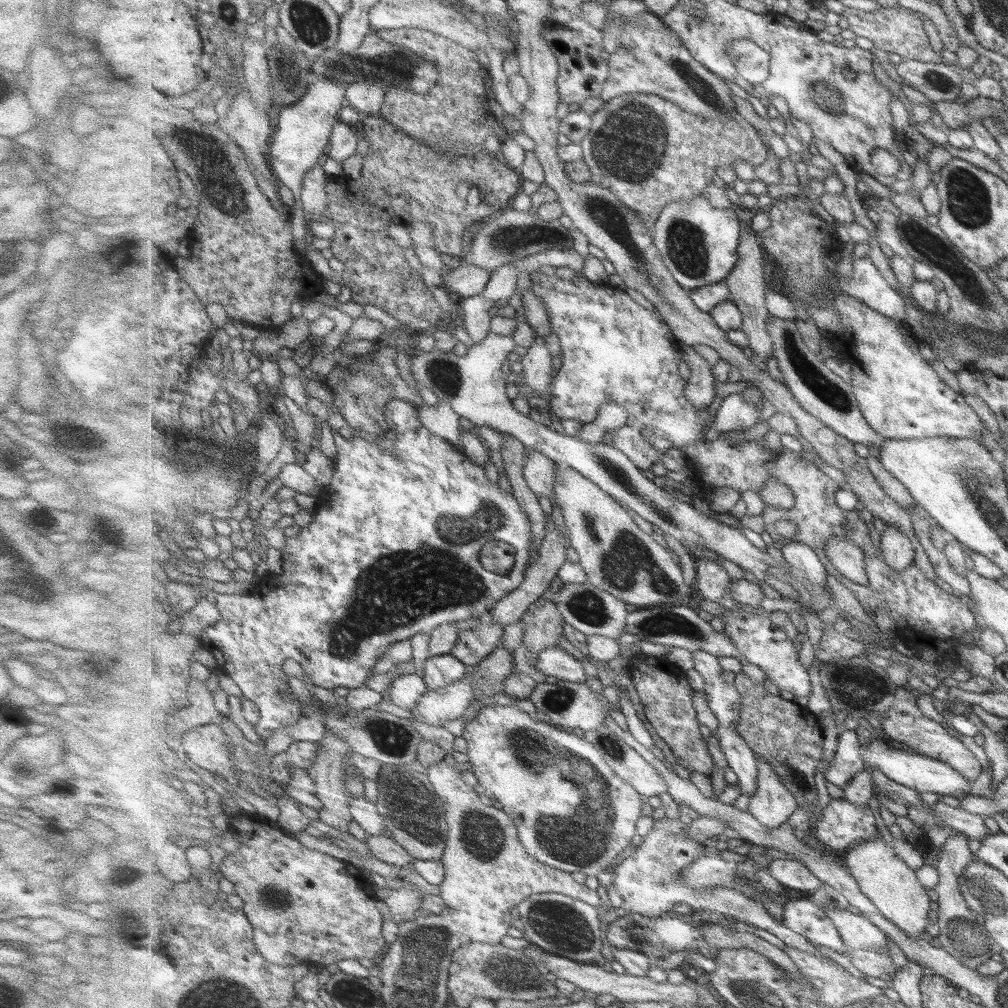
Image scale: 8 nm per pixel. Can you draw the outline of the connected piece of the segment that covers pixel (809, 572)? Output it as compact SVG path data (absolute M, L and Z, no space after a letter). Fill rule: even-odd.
M789 540L781 548L785 562L792 567L802 570L806 574L807 580L813 584L825 584L825 578L829 573L829 568L820 559L818 552L800 542Z

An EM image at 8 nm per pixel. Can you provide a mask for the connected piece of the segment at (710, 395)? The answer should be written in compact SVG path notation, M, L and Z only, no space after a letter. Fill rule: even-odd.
M682 346L684 362L690 368L691 378L687 381L686 394L691 400L691 405L703 411L715 401L715 378L713 370L691 346Z

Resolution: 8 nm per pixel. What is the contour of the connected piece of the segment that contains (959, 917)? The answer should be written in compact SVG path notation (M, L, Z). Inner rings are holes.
M961 832L950 836L942 845L940 861L936 868L940 878L937 887L934 889L938 895L937 923L940 934L933 941L937 946L950 952L953 957L957 957L967 968L977 970L983 963L987 963L987 960L991 957L991 947L988 943L988 936L975 919L975 912L965 901L961 891L961 883L959 883L961 874L965 872L967 866L973 863L975 853L973 854L971 848L969 848L969 838Z

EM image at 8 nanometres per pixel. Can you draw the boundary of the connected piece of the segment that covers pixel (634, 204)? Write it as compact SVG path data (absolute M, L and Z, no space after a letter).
M630 94L618 96L617 98L607 101L603 108L600 108L596 114L592 114L592 129L582 138L580 142L584 153L584 161L589 165L592 172L593 184L603 185L603 188L611 189L630 209L633 209L642 221L651 229L660 217L661 211L672 202L679 202L680 200L693 200L696 196L703 196L707 186L713 184L713 178L717 176L717 168L719 166L732 167L737 160L743 160L753 168L761 166L767 161L770 156L769 148L758 130L748 121L743 118L738 112L733 112L731 120L709 120L702 116L697 116L694 113L687 114L685 110L681 110L679 106L675 106L674 102L665 100L663 97L655 96L653 94Z

